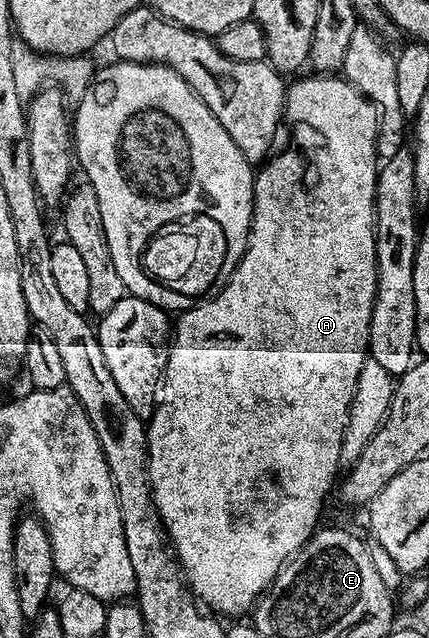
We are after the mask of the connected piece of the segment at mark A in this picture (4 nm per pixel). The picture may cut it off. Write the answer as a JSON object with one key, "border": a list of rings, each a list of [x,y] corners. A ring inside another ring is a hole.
{"border":[[[334,74],[309,75],[295,84],[291,83],[286,89],[284,120],[287,125],[290,123],[294,148],[279,156],[271,155],[257,169],[254,177],[254,213],[250,219],[246,252],[239,258],[230,281],[215,296],[194,308],[185,309],[177,317],[172,328],[166,369],[162,372],[154,399],[154,413],[146,424],[146,473],[150,479],[150,494],[166,528],[172,551],[195,596],[207,609],[223,617],[238,618],[241,612],[249,613],[286,561],[309,542],[319,527],[322,499],[329,494],[334,475],[340,471],[340,446],[344,443],[342,431],[348,422],[356,378],[360,376],[370,347],[368,334],[372,302],[376,298],[374,199],[380,167],[378,112],[345,78]]]}

